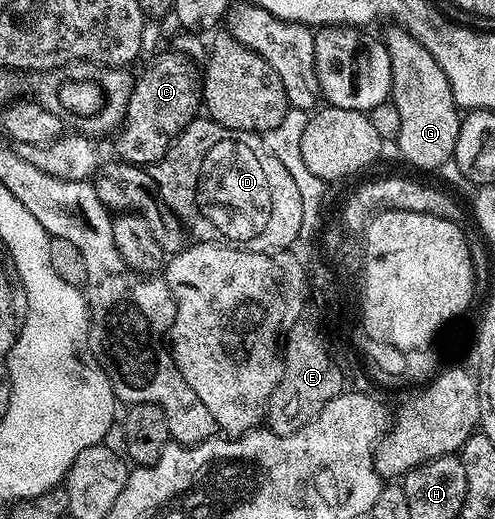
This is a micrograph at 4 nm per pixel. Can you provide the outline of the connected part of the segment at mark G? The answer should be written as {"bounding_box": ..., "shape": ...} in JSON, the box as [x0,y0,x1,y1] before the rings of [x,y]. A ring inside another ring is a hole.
{"bounding_box":[382,25,461,169],"shape":[[[392,25],[382,42],[390,53],[392,66],[391,103],[398,109],[400,128],[394,140],[404,159],[416,167],[438,169],[451,160],[458,141],[461,108],[456,106],[450,81],[438,61],[403,26]]]}

